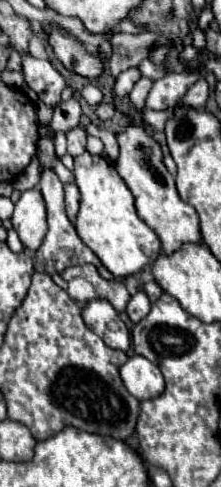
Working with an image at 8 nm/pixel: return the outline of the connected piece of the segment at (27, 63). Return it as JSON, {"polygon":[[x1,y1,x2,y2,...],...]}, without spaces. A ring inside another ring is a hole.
{"polygon":[[31,54,21,56,21,68,27,86,37,92,41,102,55,108,61,102,63,88,67,86,65,78,51,66,49,60,39,60]]}

